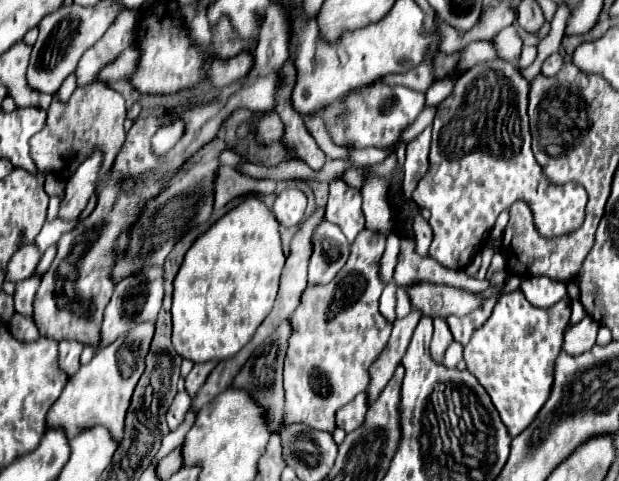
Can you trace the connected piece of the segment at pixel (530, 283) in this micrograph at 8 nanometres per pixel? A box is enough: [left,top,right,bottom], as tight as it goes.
[520,276,566,306]

